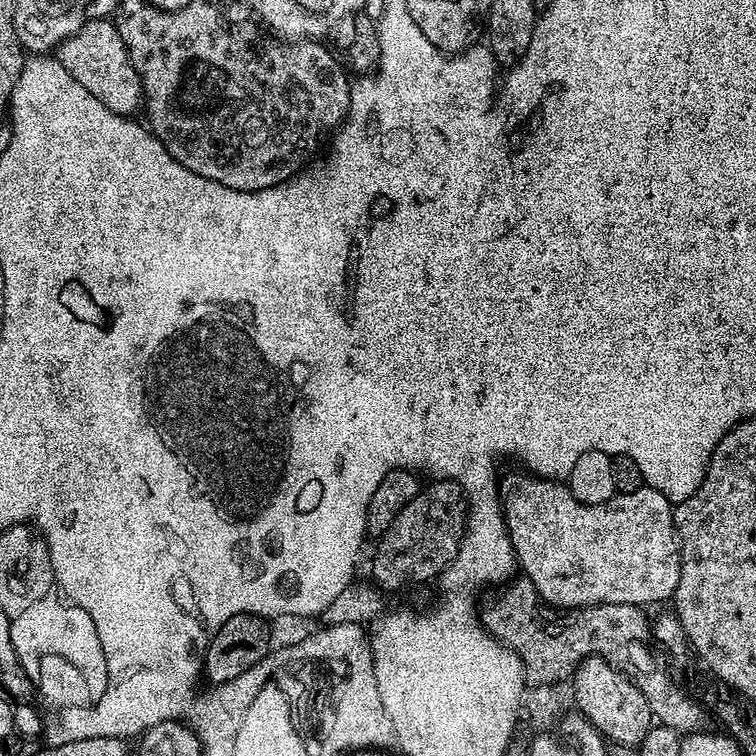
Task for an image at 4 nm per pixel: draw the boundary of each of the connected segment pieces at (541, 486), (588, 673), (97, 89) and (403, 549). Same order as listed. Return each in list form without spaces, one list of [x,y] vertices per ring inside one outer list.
[[[527,470],[520,472],[503,473],[498,484],[498,491],[504,510],[504,525],[508,527],[510,542],[514,546],[516,563],[519,571],[534,586],[534,590],[546,603],[554,608],[585,608],[591,604],[639,604],[649,606],[656,604],[659,600],[671,601],[676,594],[678,578],[680,577],[680,550],[676,529],[672,527],[673,505],[658,490],[647,486],[641,486],[633,492],[622,492],[610,497],[601,504],[583,504],[574,498],[574,494],[568,488],[567,483],[554,480],[545,480],[544,477],[535,475]]]
[[[601,656],[586,657],[576,667],[570,681],[573,684],[575,707],[579,715],[586,717],[600,731],[605,741],[613,745],[625,744],[626,747],[635,749],[653,728],[654,717],[642,690],[620,669],[606,663]]]
[[[111,19],[91,20],[82,26],[82,30],[63,40],[58,58],[62,66],[66,66],[66,70],[70,70],[70,74],[74,74],[74,78],[82,82],[82,86],[86,86],[86,90],[102,102],[102,106],[106,106],[106,110],[114,110],[114,114],[129,118],[135,117],[136,111],[141,111],[144,87],[140,85],[138,74],[130,62],[130,54]]]
[[[433,479],[429,484],[432,484],[429,488],[428,485],[421,487],[420,493],[417,494],[417,496],[415,496],[413,500],[400,511],[398,518],[394,518],[394,522],[384,532],[383,536],[379,537],[379,539],[375,541],[376,553],[372,556],[373,577],[371,576],[371,579],[375,581],[381,589],[387,590],[387,588],[404,588],[407,584],[424,584],[427,580],[435,581],[437,577],[439,577],[440,573],[443,572],[447,564],[450,563],[458,554],[458,550],[460,549],[460,539],[464,536],[464,525],[468,514],[468,505],[464,499],[464,491],[462,491],[462,489],[459,488],[452,480]]]

